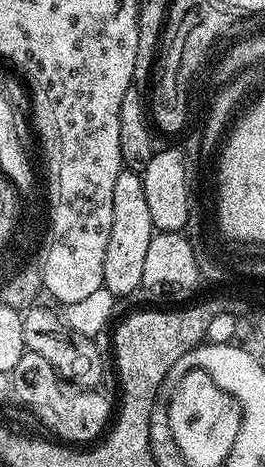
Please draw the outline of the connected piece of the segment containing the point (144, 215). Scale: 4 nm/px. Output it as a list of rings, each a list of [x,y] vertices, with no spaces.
[[[122,169],[115,179],[111,215],[111,237],[107,240],[107,253],[103,259],[103,287],[114,296],[138,293],[143,280],[143,263],[147,247],[154,236],[151,211],[147,195],[143,192],[143,180],[136,170]]]

